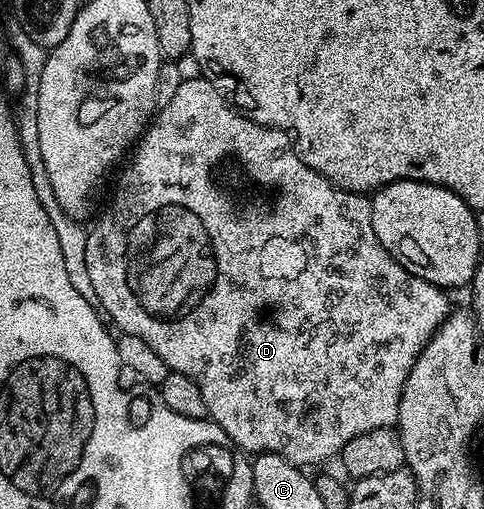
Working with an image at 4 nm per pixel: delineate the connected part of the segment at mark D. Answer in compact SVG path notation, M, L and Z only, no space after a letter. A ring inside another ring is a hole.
M203 76L197 78L189 78L186 82L181 82L173 90L173 95L169 99L164 99L163 105L156 111L155 117L152 119L151 125L141 135L136 143L135 149L132 151L131 157L128 159L129 167L121 174L121 179L115 183L115 189L119 192L119 200L123 198L123 204L119 202L119 210L125 214L123 218L127 220L129 226L141 226L141 228L127 228L135 230L135 236L125 234L125 250L133 250L139 254L147 254L147 256L127 256L129 260L129 286L131 290L135 290L137 294L137 304L143 302L145 306L145 316L131 316L131 334L139 336L145 340L147 344L151 344L151 348L155 348L155 352L159 352L159 356L163 356L165 363L169 365L170 370L175 372L183 372L183 376L191 376L191 380L195 380L195 384L199 384L199 392L203 392L203 400L207 400L207 408L209 409L208 417L212 421L219 424L219 428L223 428L226 439L230 443L237 445L238 451L244 452L249 456L258 454L278 454L283 456L295 466L302 468L310 468L316 462L325 462L328 458L336 459L341 453L341 449L348 444L355 436L363 436L363 432L371 432L378 430L384 426L392 427L397 421L397 413L399 412L399 400L401 399L401 389L407 380L407 376L411 372L411 368L415 364L415 360L423 352L423 348L431 340L431 336L435 336L435 332L445 322L451 313L451 305L449 306L449 298L442 287L431 284L427 280L423 280L414 274L408 274L400 264L393 259L392 255L387 252L387 248L383 248L383 244L379 240L379 236L375 236L375 224L371 224L371 201L365 194L355 194L352 190L342 190L333 182L322 176L319 172L315 172L311 168L307 168L307 164L303 164L303 160L297 155L294 143L291 141L290 135L283 130L276 130L274 126L261 126L258 122L253 122L246 118L240 110L234 108L229 99L225 95L212 86ZM129 198L143 198L139 202L143 204L129 204Z

